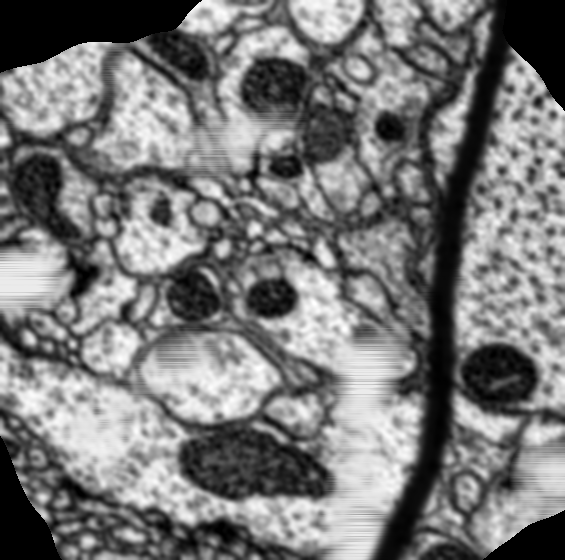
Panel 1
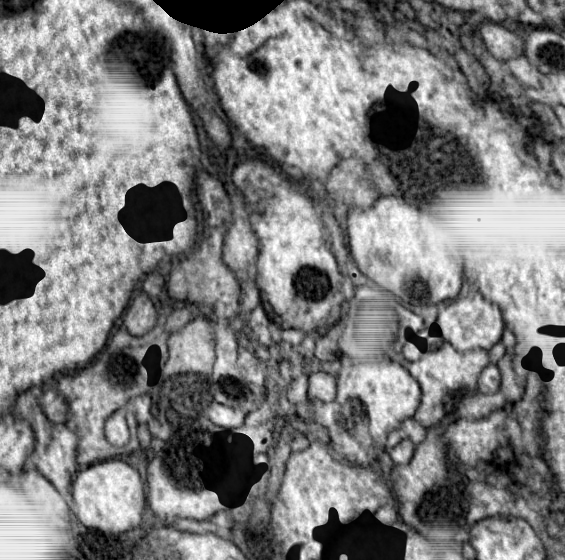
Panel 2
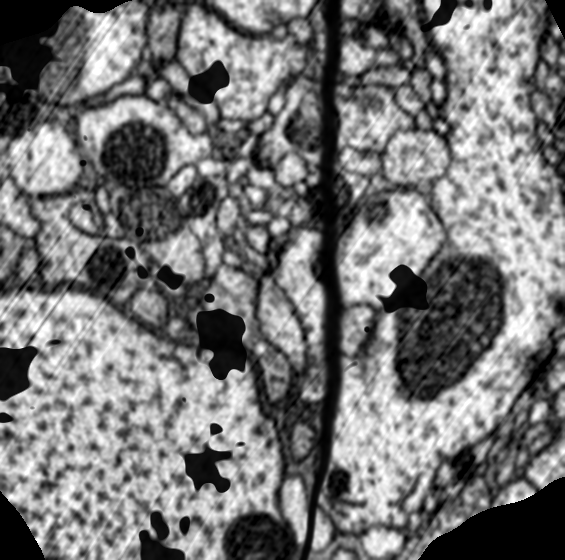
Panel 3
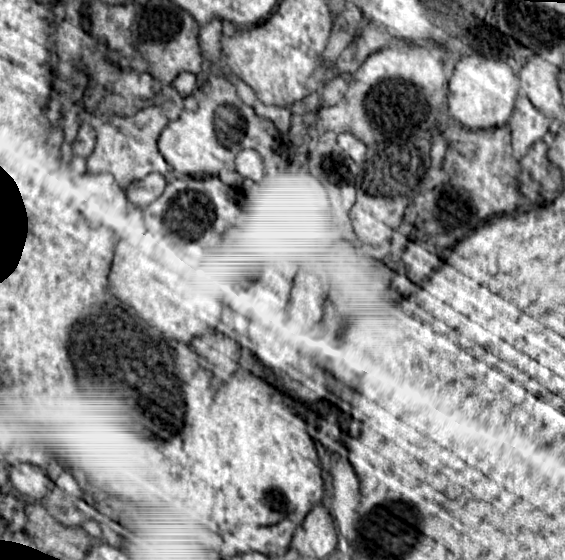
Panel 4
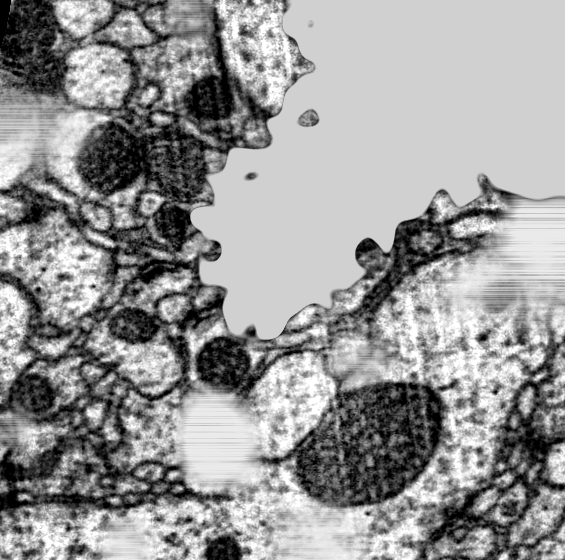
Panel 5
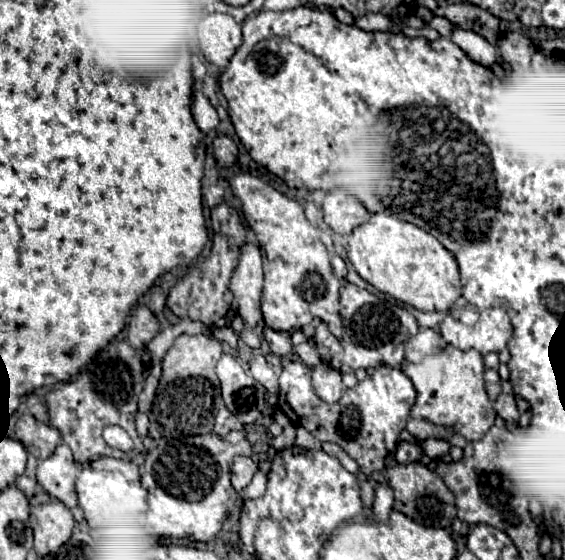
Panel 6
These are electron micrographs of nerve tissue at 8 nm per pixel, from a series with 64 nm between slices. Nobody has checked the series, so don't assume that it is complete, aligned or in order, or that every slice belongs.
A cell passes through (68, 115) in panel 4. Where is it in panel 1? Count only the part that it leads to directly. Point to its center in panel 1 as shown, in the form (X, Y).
(45, 326)

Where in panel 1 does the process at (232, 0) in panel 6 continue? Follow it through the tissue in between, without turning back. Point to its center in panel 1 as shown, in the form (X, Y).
(468, 489)

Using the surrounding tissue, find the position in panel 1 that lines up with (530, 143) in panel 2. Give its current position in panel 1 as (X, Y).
(163, 533)

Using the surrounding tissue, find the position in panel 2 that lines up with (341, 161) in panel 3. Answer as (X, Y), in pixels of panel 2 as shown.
(406, 351)

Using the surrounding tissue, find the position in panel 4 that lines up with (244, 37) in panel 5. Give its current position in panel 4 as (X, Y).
(517, 241)

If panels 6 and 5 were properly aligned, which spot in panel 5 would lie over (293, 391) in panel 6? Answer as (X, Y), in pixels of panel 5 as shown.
(171, 274)

